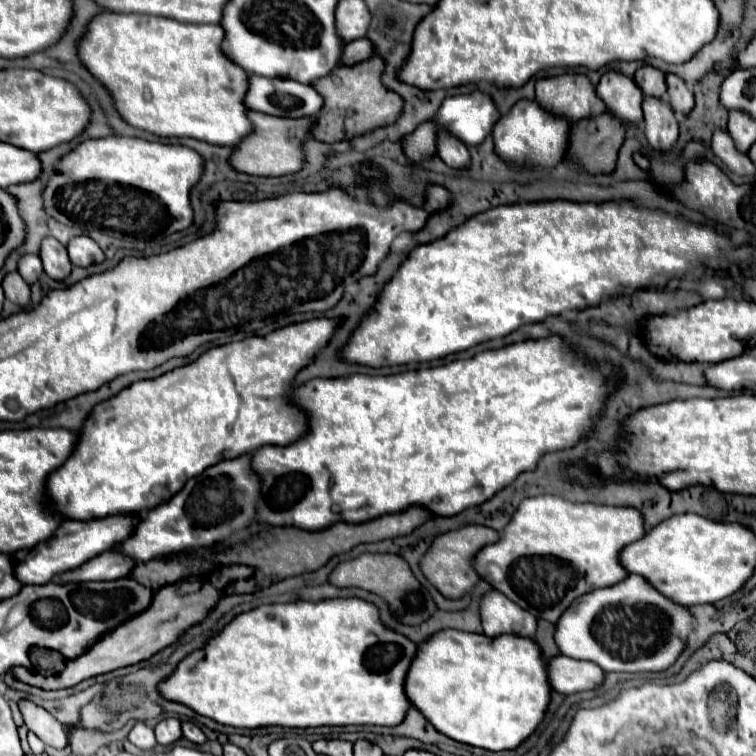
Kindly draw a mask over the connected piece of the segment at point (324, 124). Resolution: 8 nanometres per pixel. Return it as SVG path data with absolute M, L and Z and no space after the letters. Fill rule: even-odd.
M371 57L371 59L351 65L351 67L343 65L339 69L335 69L329 77L315 81L313 87L325 97L325 105L319 111L317 127L313 127L311 135L325 143L337 143L337 141L343 141L343 135L347 139L353 139L353 135L359 137L373 129L395 123L401 117L405 103L399 93L391 91L389 87L385 87L381 83L383 69L385 69L383 59Z

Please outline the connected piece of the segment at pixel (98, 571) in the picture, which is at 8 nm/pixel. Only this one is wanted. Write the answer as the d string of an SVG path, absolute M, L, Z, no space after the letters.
M115 549L101 553L99 557L87 561L85 565L67 571L61 575L61 583L67 581L101 581L101 579L119 579L129 575L139 561L127 561L123 553L115 553Z

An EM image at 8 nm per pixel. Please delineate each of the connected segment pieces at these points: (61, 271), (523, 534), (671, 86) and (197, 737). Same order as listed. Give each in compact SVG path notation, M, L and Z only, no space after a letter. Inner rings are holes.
M47 237L43 239L41 243L41 261L43 261L43 267L47 271L47 275L55 281L63 281L71 275L71 261L69 261L69 255L67 255L67 249L53 237Z
M557 495L529 497L521 501L519 511L515 511L511 523L503 529L501 539L479 551L479 555L475 557L475 569L483 579L491 579L489 567L499 567L503 571L503 577L499 577L499 581L491 581L497 591L505 593L511 601L515 601L535 617L557 623L563 611L583 593L611 587L629 575L627 569L623 569L623 565L619 563L619 551L623 551L633 541L639 541L643 535L645 529L643 517L639 517L639 509L573 503Z
M667 75L665 81L667 81L667 101L669 101L669 105L673 107L673 111L687 115L695 105L693 93L687 89L685 81L677 75Z
M183 723L183 737L187 737L189 741L193 741L193 743L205 743L205 735L203 735L203 731L195 725L195 723Z

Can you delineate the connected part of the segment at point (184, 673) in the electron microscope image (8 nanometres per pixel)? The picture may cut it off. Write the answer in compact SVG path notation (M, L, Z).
M347 597L347 599L323 599L323 601L293 601L293 603L273 603L273 605L261 605L257 609L251 609L249 613L237 615L217 637L213 637L205 649L195 651L187 655L177 669L171 673L167 681L159 685L159 691L165 699L179 701L199 715L205 715L209 719L215 719L221 725L231 727L269 727L269 725L281 725L281 727L319 727L319 725L399 725L407 711L411 709L411 701L405 693L405 677L407 669L411 667L411 661L417 653L417 643L405 637L399 631L393 631L383 625L381 611L375 603L369 603L359 597Z

